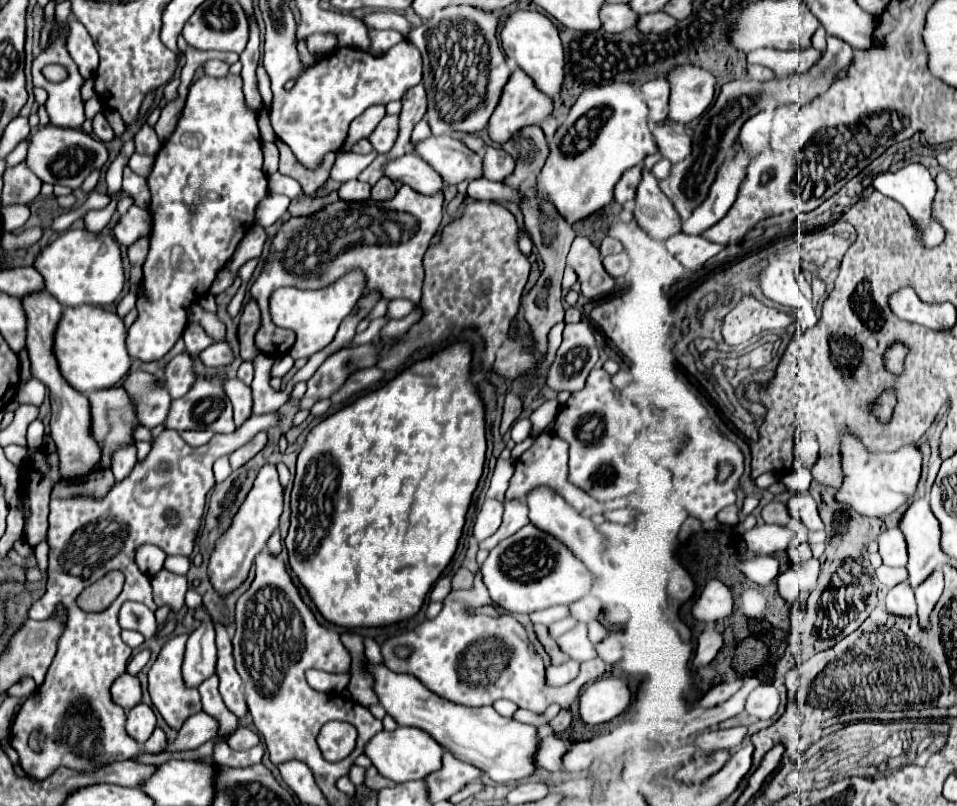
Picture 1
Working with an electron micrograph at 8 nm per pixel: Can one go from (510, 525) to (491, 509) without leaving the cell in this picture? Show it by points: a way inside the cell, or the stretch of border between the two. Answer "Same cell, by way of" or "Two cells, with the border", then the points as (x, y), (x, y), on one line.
Two cells, with the border (479, 543), (495, 534), (496, 530), (500, 527), (504, 502)

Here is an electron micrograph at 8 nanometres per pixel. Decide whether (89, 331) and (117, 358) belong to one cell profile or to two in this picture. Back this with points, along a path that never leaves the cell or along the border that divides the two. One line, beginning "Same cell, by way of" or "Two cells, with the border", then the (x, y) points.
Same cell, by way of (101, 346)

